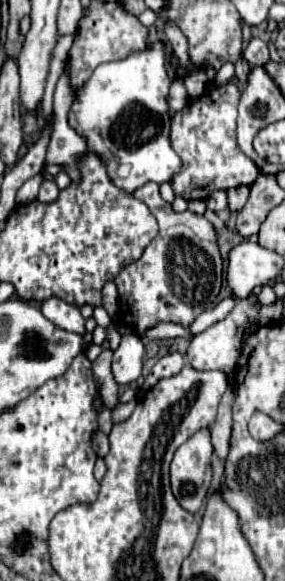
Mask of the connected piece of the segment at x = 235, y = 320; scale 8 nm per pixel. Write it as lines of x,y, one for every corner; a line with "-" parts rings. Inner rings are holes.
247,299
237,301
233,311
225,319
217,321
215,325
191,339
191,345
187,349
187,363
201,371
221,369
229,373
231,369
235,369
241,351
237,327
241,327
249,317
253,317
257,309
259,305
251,307

